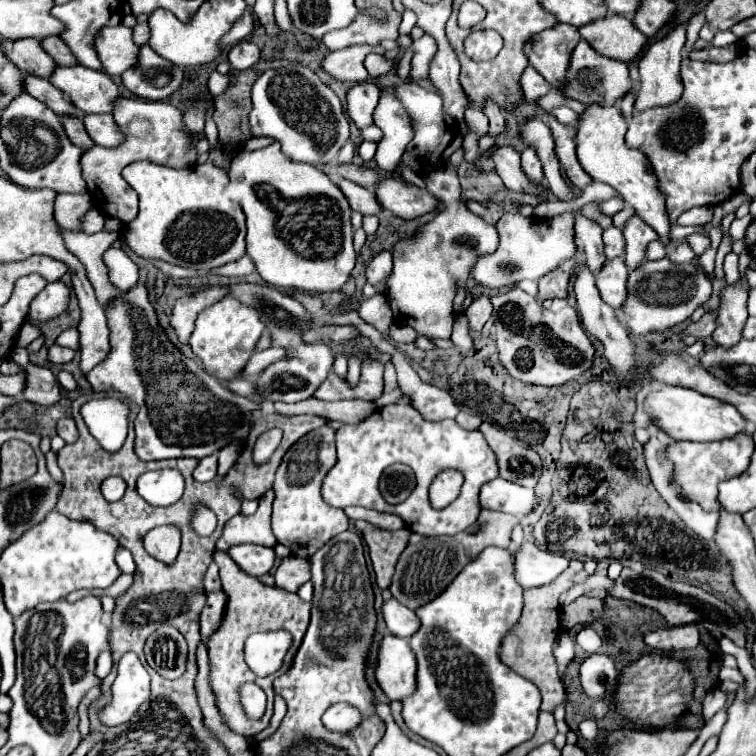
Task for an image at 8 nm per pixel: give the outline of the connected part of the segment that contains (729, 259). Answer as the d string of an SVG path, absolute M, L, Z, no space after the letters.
M728 253L724 257L724 273L726 273L726 283L736 283L740 279L740 271L738 271L738 255L736 253Z

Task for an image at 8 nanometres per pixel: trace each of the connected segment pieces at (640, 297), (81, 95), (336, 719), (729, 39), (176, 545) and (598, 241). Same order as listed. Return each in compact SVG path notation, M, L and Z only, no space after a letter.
M668 257L658 261L644 261L640 269L628 275L628 299L622 313L626 315L626 327L632 335L646 335L672 329L702 307L712 295L710 277L696 263L672 263Z
M84 65L58 67L50 83L64 91L82 113L112 113L114 101L122 97L118 85L104 71L94 71Z
M336 703L334 707L330 707L324 713L322 719L330 731L350 731L362 721L360 711L356 711L354 707L346 705L346 703Z
M716 31L716 37L712 39L712 45L720 45L720 47L726 47L726 45L734 45L738 41L736 35L732 35L730 31Z
M172 525L156 527L144 537L144 547L154 559L172 563L180 551L180 529Z
M576 215L576 219L574 219L574 233L576 233L576 239L584 247L586 263L592 269L592 273L600 271L600 267L606 261L604 243L602 243L602 227L596 221L592 221L592 219L584 217L584 215Z

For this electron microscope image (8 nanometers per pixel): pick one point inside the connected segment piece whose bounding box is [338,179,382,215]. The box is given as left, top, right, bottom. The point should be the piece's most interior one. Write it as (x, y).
(361, 200)

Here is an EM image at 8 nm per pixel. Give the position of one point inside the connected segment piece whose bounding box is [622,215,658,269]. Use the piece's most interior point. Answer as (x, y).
(637, 234)

